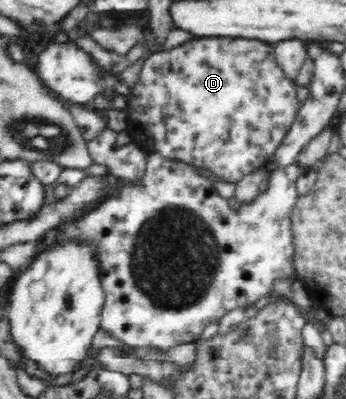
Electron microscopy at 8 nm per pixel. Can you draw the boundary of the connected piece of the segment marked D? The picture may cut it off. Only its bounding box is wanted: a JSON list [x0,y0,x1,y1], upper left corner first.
[126,39,301,184]

